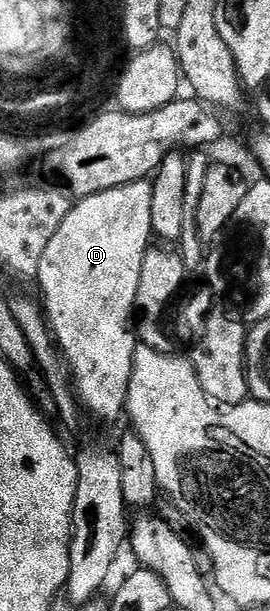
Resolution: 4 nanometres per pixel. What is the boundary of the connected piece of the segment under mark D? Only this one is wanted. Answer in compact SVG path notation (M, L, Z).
M146 179L77 199L62 226L58 226L54 238L50 238L46 254L42 254L38 285L44 291L44 315L56 339L56 347L72 373L81 409L100 420L116 420L126 412L134 354L138 347L132 312L134 316L138 278L142 278L142 262L150 247L148 239L154 236L150 222L151 193L151 179Z

